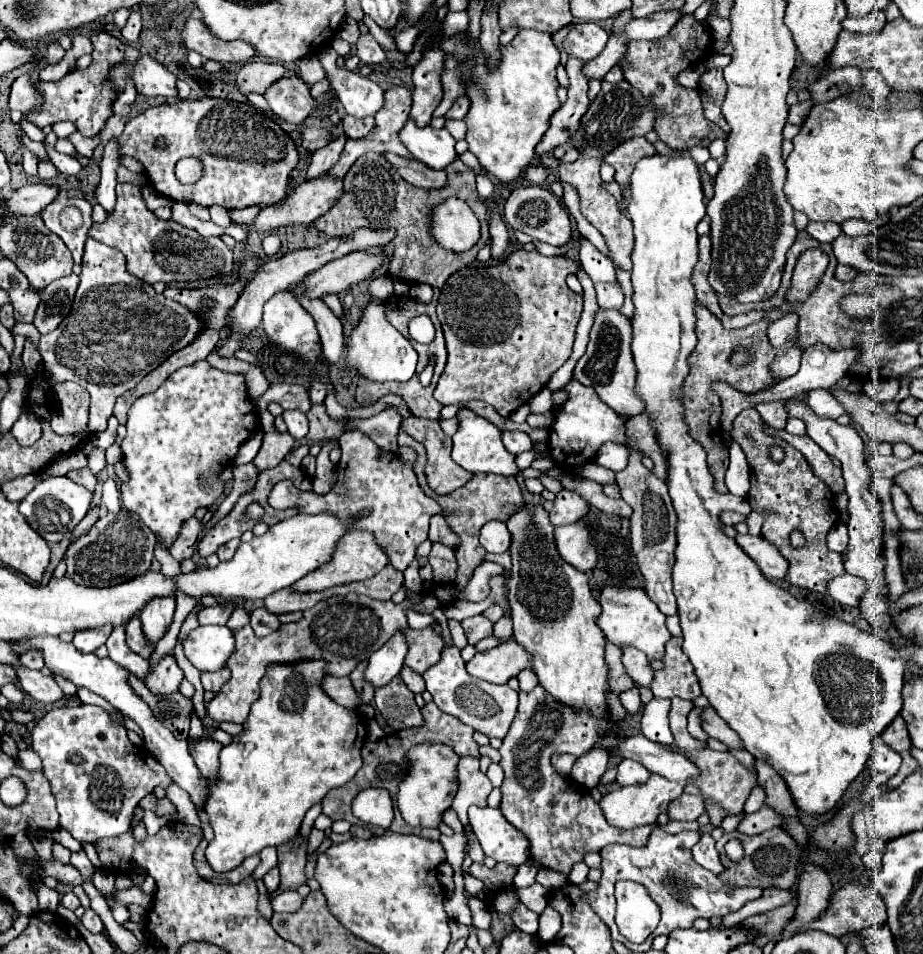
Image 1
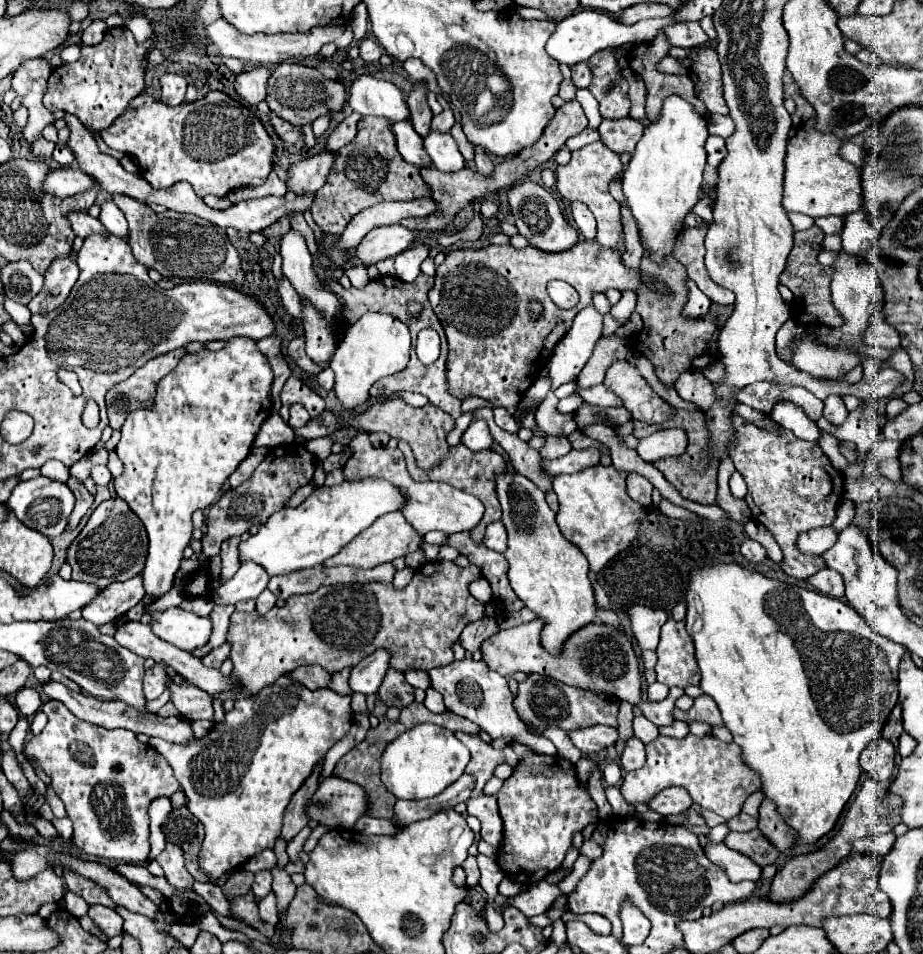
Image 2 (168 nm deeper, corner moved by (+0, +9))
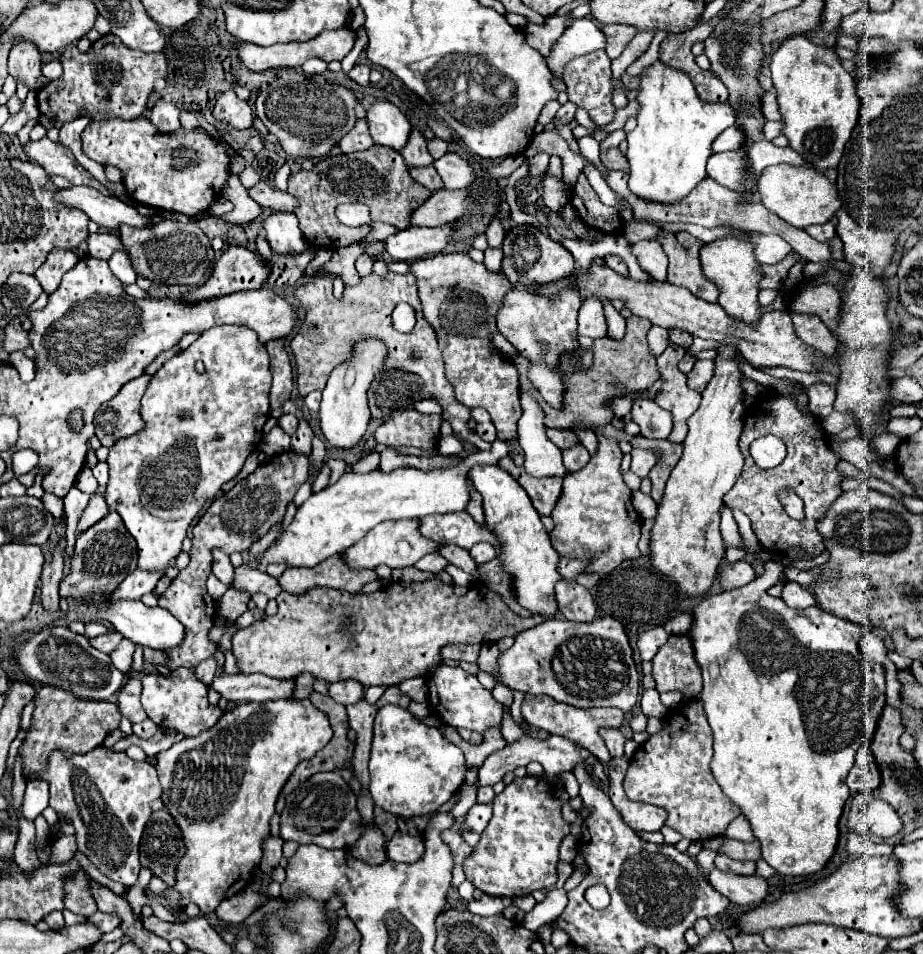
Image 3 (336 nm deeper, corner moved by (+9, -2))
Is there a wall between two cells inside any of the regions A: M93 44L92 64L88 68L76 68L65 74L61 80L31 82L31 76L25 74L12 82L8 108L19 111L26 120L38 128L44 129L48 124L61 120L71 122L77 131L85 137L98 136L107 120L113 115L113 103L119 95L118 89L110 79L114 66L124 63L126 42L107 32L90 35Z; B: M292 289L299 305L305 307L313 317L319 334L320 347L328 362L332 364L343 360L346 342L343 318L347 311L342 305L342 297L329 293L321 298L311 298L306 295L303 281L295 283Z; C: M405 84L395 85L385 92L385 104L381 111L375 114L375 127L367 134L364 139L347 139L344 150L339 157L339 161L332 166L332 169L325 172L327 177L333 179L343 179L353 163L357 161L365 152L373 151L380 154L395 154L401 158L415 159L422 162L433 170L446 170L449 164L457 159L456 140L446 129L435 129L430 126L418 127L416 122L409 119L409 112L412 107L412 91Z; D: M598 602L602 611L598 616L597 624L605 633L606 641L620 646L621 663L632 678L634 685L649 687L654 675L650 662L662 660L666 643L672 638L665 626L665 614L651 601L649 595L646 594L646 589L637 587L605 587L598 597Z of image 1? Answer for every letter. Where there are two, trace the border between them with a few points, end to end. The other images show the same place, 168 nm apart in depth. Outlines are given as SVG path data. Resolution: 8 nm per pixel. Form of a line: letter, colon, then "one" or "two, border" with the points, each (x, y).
A: two, border (36, 84), (42, 102), (36, 110), (26, 117)
B: two, border (323, 297), (324, 303), (342, 321)
C: two, border (408, 118), (398, 131), (398, 135), (412, 158)
D: two, border (620, 647), (623, 644), (627, 644), (638, 648), (649, 662)

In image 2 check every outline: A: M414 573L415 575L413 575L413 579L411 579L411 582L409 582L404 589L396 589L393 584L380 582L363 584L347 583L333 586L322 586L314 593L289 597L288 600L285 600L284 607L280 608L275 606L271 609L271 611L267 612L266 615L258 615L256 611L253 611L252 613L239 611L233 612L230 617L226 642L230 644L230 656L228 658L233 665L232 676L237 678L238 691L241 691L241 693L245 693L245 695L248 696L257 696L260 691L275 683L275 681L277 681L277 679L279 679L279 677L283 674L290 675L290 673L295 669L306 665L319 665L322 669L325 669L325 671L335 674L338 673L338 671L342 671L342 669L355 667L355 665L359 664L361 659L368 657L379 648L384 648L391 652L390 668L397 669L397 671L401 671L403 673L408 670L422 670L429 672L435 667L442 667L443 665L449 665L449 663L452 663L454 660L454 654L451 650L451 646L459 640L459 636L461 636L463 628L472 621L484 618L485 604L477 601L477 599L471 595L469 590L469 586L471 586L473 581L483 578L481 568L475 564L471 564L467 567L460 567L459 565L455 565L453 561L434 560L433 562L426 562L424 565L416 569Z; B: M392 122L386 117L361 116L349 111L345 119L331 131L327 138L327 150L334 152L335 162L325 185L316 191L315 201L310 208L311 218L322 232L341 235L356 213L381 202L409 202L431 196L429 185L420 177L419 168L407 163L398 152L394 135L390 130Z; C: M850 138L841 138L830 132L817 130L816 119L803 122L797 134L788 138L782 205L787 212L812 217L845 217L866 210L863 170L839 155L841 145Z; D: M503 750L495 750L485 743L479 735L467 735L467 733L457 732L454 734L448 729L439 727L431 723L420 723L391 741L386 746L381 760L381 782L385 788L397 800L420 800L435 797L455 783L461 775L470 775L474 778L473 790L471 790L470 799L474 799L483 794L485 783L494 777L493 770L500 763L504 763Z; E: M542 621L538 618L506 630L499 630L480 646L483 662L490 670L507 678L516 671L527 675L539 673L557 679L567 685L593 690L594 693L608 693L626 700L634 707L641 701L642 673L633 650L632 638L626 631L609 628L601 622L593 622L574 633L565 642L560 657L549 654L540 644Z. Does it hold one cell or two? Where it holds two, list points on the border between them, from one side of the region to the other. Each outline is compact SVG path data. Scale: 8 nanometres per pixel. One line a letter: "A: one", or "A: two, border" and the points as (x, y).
A: one
B: two, border (361, 116), (356, 122), (354, 136), (347, 144), (334, 152)
C: one
D: two, border (456, 734), (469, 751), (469, 759), (463, 770), (464, 774)
E: one

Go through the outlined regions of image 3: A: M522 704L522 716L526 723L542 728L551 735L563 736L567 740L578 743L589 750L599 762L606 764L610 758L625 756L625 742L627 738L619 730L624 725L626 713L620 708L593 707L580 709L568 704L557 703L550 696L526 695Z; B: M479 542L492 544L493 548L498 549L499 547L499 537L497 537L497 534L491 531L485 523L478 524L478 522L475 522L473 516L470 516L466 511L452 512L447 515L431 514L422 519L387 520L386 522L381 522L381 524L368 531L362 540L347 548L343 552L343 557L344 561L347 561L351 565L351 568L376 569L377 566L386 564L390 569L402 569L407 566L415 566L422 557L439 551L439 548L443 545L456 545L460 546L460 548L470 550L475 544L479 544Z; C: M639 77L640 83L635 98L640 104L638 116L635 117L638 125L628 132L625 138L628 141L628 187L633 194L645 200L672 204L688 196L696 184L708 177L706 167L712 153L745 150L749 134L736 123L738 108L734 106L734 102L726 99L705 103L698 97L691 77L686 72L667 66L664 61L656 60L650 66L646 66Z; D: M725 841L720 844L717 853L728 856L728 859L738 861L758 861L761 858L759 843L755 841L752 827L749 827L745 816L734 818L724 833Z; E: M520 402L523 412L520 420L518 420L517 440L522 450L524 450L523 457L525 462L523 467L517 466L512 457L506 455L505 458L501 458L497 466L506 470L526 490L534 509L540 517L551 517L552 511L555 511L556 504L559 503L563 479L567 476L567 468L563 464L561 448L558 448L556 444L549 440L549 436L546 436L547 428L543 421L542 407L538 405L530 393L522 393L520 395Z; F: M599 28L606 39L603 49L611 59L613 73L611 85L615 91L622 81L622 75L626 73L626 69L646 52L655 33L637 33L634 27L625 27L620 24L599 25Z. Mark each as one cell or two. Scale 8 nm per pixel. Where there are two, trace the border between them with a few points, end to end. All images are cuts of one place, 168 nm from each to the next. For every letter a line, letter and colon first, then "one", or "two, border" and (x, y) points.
A: two, border (618, 728), (602, 727), (598, 731), (611, 757)
B: two, border (421, 519), (419, 531), (441, 545)
C: two, border (735, 123), (726, 127), (715, 138), (711, 144), (713, 152)
D: two, border (725, 839), (740, 840), (754, 841)
E: two, border (523, 467), (530, 475), (556, 476), (562, 479)
F: two, border (637, 33), (621, 52), (611, 59)

